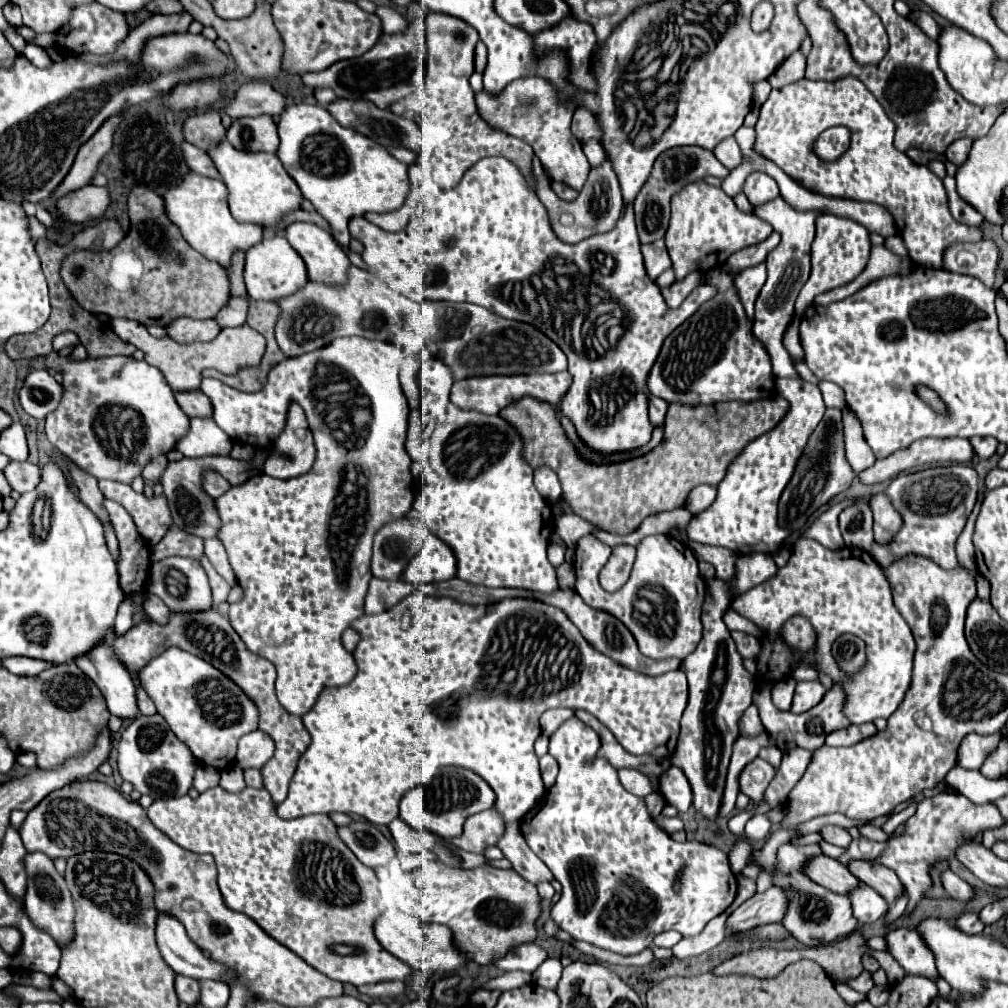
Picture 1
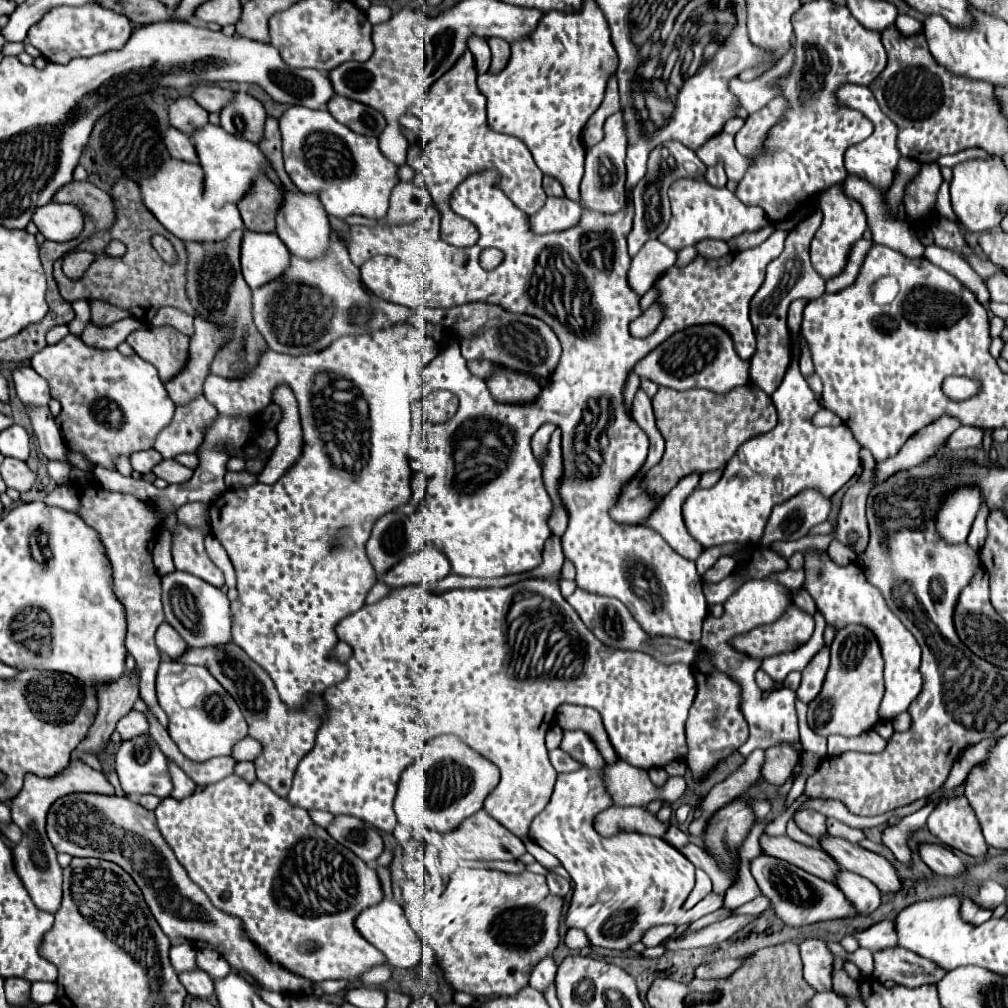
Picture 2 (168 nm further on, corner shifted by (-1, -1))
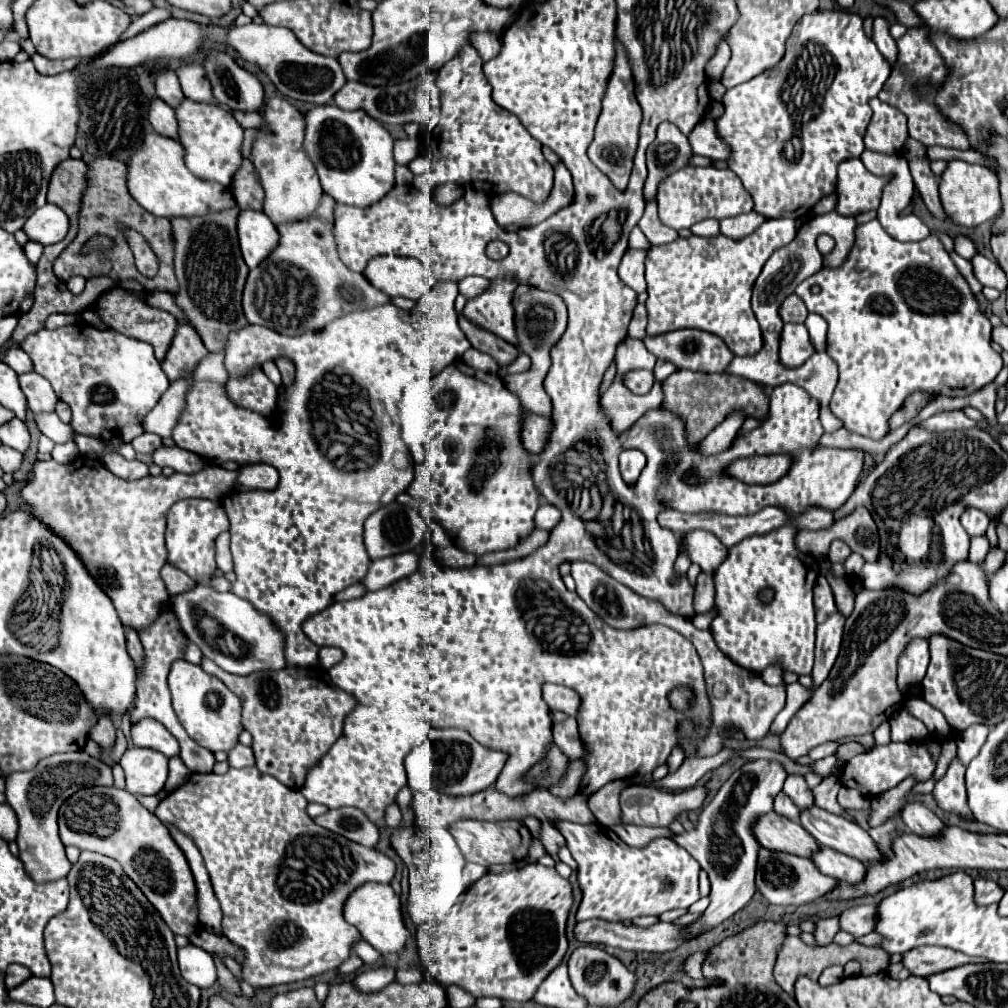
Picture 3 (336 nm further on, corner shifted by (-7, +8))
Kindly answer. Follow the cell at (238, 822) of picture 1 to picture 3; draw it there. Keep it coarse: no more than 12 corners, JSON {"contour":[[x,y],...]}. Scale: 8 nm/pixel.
{"contour":[[257,767],[191,773],[195,839],[253,989],[337,969],[377,849]]}

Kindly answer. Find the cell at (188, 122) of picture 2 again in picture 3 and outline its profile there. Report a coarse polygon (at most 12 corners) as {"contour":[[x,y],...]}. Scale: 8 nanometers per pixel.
{"contour":[[171,69],[157,73],[155,91],[171,107],[185,97]]}

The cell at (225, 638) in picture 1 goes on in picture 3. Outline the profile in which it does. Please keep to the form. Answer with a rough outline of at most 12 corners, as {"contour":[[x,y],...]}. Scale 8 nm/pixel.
{"contour":[[201,667],[241,699],[257,769],[301,789],[353,697],[323,667],[249,677]]}

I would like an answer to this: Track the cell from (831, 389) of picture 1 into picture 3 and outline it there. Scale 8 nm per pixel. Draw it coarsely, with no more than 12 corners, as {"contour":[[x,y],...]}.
{"contour":[[809,313],[805,327],[809,329],[817,351],[825,349],[825,319]]}

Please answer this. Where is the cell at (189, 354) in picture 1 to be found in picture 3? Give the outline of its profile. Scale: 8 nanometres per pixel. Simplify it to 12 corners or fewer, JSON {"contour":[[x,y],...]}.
{"contour":[[125,289],[91,309],[107,327],[143,339],[165,359],[179,325],[171,313]]}

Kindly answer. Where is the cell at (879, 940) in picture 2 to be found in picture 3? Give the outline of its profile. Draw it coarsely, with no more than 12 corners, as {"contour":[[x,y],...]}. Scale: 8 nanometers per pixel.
{"contour":[[873,903],[847,907],[839,929],[861,937],[873,931]]}

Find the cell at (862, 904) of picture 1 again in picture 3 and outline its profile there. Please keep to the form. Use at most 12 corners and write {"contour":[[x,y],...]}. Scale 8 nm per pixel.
{"contour":[[829,847],[809,855],[823,875],[857,883],[863,863]]}

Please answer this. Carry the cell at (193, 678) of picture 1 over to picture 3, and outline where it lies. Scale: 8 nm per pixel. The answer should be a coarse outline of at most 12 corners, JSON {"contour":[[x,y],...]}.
{"contour":[[189,661],[169,689],[187,735],[209,751],[237,745],[241,703]]}

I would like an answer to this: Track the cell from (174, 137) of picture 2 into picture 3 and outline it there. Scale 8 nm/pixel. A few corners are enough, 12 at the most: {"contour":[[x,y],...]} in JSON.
{"contour":[[161,99],[149,103],[149,123],[177,139],[173,109]]}

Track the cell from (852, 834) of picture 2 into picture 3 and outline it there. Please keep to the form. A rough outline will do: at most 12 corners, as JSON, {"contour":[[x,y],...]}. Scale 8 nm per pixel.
{"contour":[[825,777],[815,789],[815,805],[835,815],[847,815],[837,803],[841,787],[837,777]]}

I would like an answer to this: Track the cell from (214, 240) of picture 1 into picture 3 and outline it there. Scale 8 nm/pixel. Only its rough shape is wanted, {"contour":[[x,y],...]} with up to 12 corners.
{"contour":[[145,133],[127,189],[159,217],[237,205],[185,167],[181,143]]}

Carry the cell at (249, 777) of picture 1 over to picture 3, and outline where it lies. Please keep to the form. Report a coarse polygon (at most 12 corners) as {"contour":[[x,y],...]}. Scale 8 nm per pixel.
{"contour":[[237,743],[227,753],[229,767],[253,767],[253,749]]}

